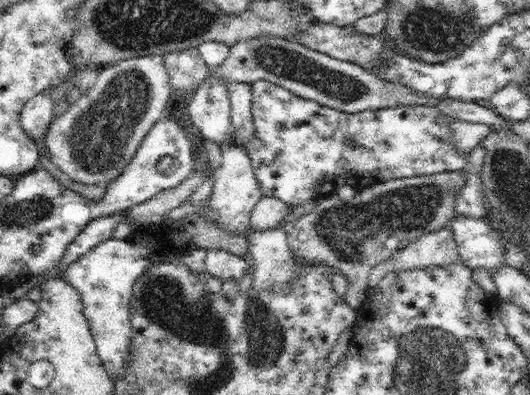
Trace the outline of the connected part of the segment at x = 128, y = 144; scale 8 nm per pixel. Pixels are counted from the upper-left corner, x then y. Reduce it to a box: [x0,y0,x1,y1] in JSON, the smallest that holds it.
[45,57,173,186]

